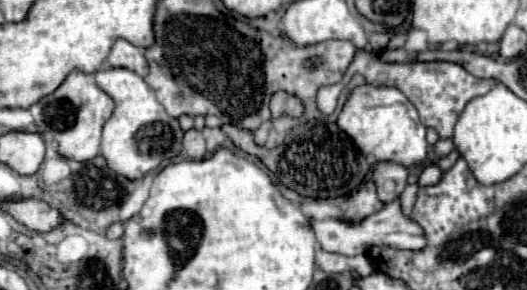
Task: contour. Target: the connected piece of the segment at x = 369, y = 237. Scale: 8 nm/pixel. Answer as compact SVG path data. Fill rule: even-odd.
M398 200L386 204L380 212L374 212L374 214L362 218L360 222L346 220L344 216L330 216L330 218L324 218L324 220L310 218L310 226L314 228L316 240L318 240L322 250L338 252L338 254L344 254L344 256L364 254L372 246L394 246L394 248L418 250L426 244L422 228L416 222L412 222L408 216L402 214Z

